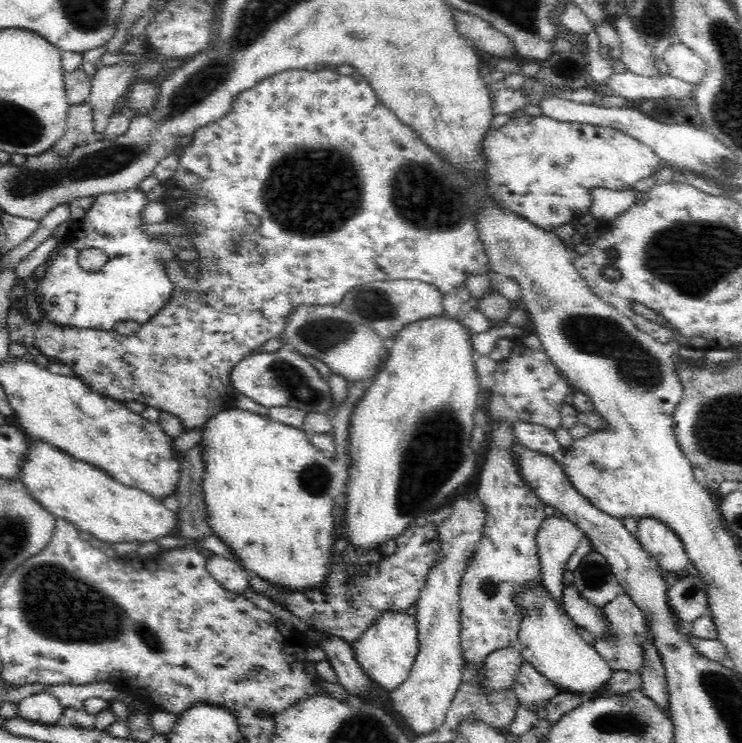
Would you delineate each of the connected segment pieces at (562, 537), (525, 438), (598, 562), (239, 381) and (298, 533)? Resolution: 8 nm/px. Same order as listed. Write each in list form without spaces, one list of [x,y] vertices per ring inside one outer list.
[[[547,516],[540,525],[536,541],[541,564],[542,583],[564,612],[562,601],[565,587],[562,574],[567,570],[568,559],[578,548],[576,540],[566,540],[566,524],[558,516]]]
[[[518,420],[512,430],[519,444],[536,452],[553,456],[561,448],[554,431],[545,426]]]
[[[592,551],[580,566],[573,572],[572,584],[580,594],[595,606],[604,608],[615,598],[625,592],[612,572],[606,557],[599,552]]]
[[[282,346],[276,352],[254,352],[234,366],[231,381],[238,394],[266,408],[296,407],[309,412],[321,412],[330,416],[336,410],[331,395],[326,370],[318,370],[296,349]]]
[[[229,406],[224,410],[218,411],[218,414],[211,416],[202,427],[202,454],[205,467],[205,476],[203,479],[204,501],[206,501],[206,513],[208,513],[208,527],[212,529],[212,534],[219,537],[220,540],[235,554],[236,560],[252,574],[256,573],[260,578],[283,586],[288,590],[310,590],[310,588],[318,588],[326,582],[330,572],[330,566],[333,564],[332,550],[336,541],[336,520],[332,516],[334,512],[334,499],[345,492],[349,480],[349,468],[346,468],[346,462],[328,458],[325,454],[319,452],[314,445],[306,439],[306,432],[300,428],[294,428],[274,422],[266,416],[250,412],[247,408],[236,408]]]

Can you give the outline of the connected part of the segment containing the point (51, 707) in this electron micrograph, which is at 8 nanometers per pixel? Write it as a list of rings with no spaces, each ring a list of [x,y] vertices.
[[[48,690],[28,696],[16,706],[22,718],[37,720],[44,724],[58,724],[63,711],[63,706]]]

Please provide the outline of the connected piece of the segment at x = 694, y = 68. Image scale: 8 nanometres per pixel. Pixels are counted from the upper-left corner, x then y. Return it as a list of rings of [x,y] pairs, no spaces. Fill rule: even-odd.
[[[679,41],[670,44],[663,55],[663,60],[668,65],[668,75],[684,82],[697,85],[706,76],[706,62]]]

